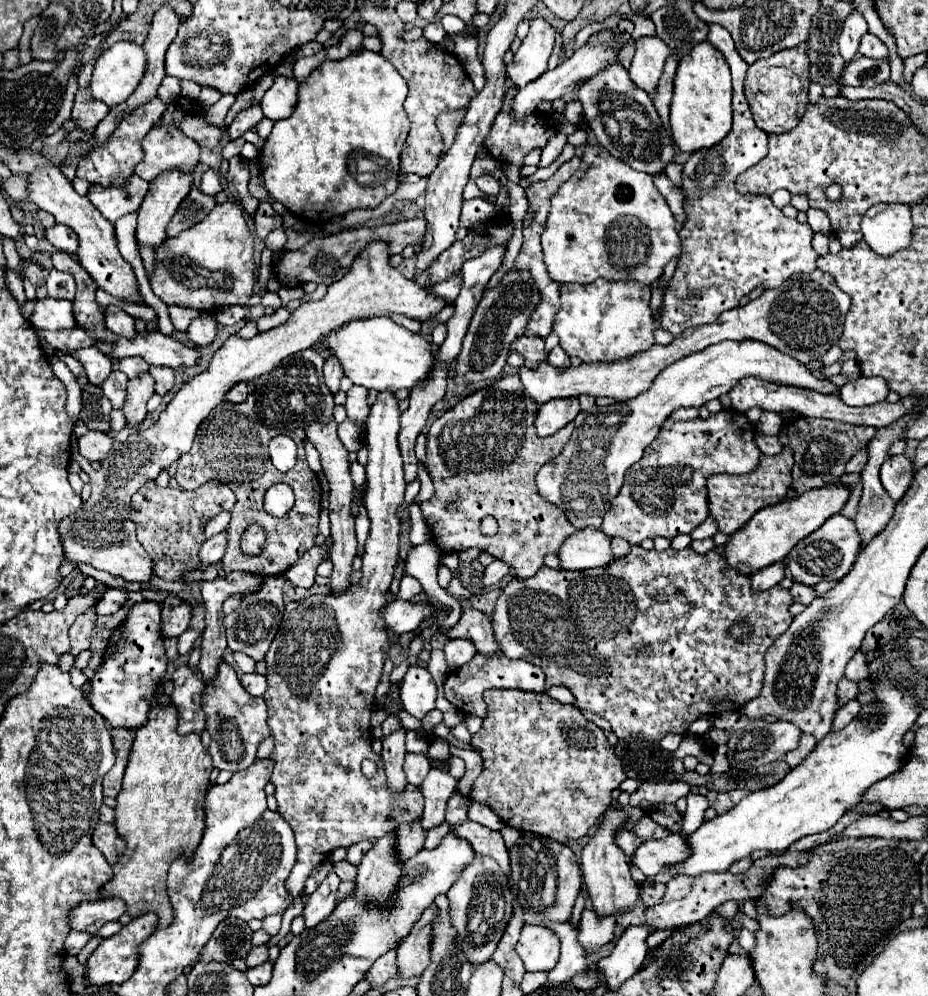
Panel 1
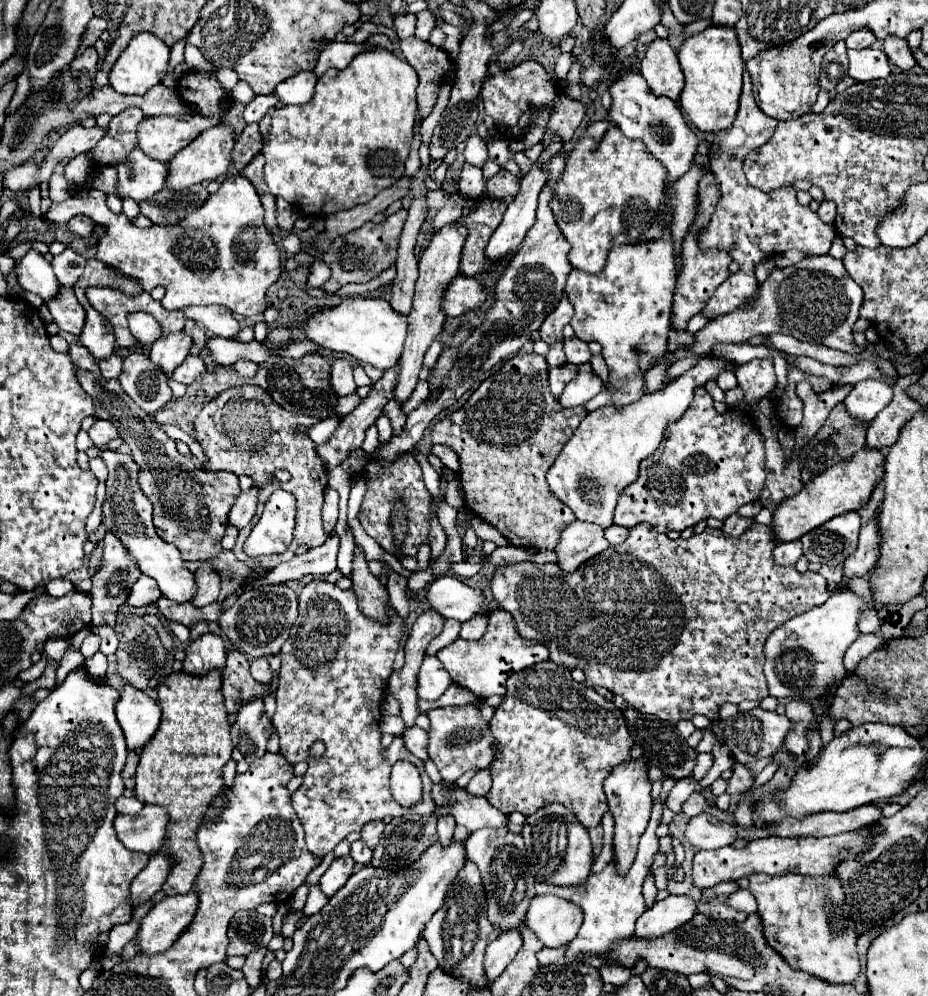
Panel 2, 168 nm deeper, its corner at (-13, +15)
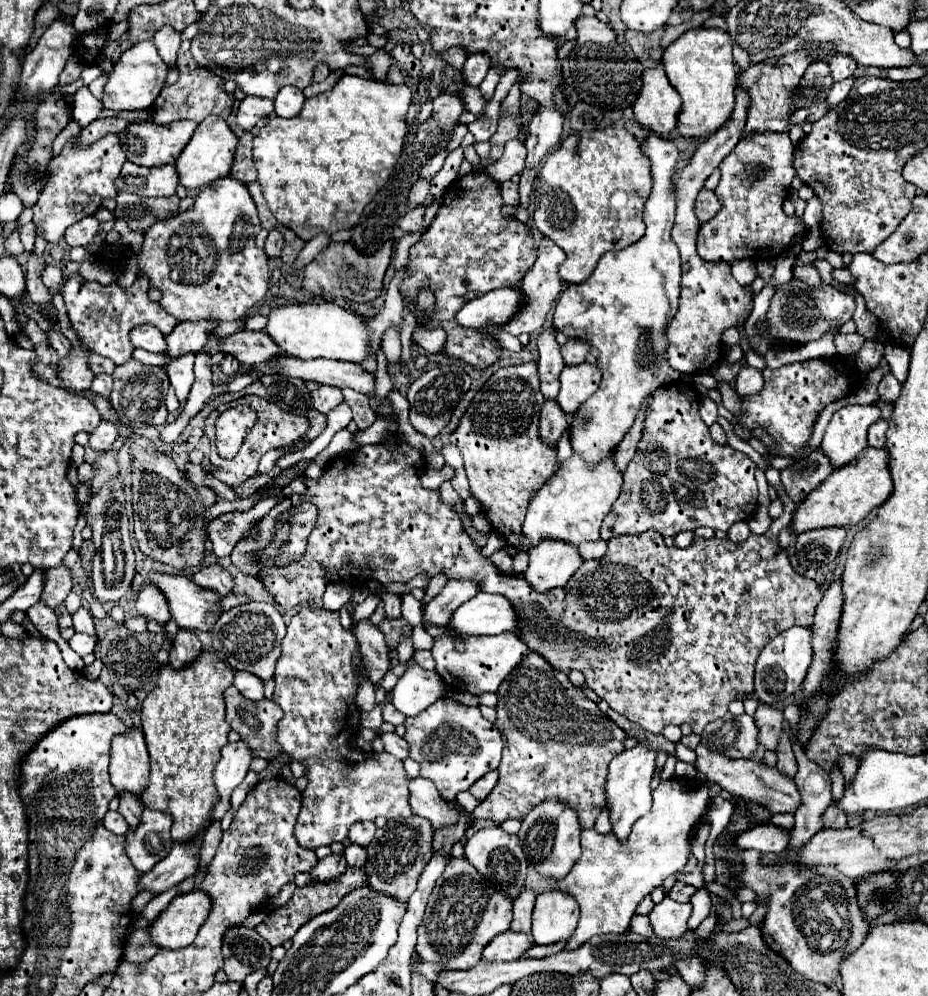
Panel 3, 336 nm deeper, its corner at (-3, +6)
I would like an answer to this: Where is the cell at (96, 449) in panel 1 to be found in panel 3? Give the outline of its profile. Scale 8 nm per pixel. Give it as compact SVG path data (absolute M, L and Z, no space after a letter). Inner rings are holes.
M102 420L100 426L90 434L90 446L98 452L104 452L104 450L110 450L112 444L116 442L118 438L118 428L116 424L108 422L108 420Z

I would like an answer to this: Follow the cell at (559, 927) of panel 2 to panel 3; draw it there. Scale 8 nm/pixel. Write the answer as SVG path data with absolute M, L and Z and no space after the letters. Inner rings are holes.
M548 890L538 894L532 914L532 934L538 944L554 944L568 940L578 922L578 902L562 890Z

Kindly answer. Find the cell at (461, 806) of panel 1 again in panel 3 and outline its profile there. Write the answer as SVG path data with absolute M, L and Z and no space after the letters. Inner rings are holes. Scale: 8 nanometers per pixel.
M494 770L494 772L490 772L490 774L484 774L484 776L470 788L470 794L476 796L478 800L484 800L484 798L492 792L492 788L496 786L496 782L498 782L498 770Z

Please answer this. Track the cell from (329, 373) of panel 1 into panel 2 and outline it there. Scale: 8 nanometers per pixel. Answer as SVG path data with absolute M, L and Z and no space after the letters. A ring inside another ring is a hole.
M336 357L332 363L332 389L336 389L336 395L348 395L356 391L356 383L352 379L352 365L346 357Z

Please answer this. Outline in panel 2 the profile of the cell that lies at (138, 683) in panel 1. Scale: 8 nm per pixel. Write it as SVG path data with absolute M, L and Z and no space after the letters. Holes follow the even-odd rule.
M124 683L120 699L116 703L116 717L126 735L128 749L140 751L146 745L146 741L150 741L156 733L162 709L158 701L154 701L142 689Z

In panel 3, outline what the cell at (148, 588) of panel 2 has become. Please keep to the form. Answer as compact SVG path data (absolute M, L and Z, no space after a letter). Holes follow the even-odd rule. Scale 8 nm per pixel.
M150 584L146 586L140 596L138 596L138 602L136 602L136 610L140 616L146 616L146 618L152 618L160 624L166 624L172 620L170 616L170 608L168 608L168 600L166 596L158 590L158 586Z

